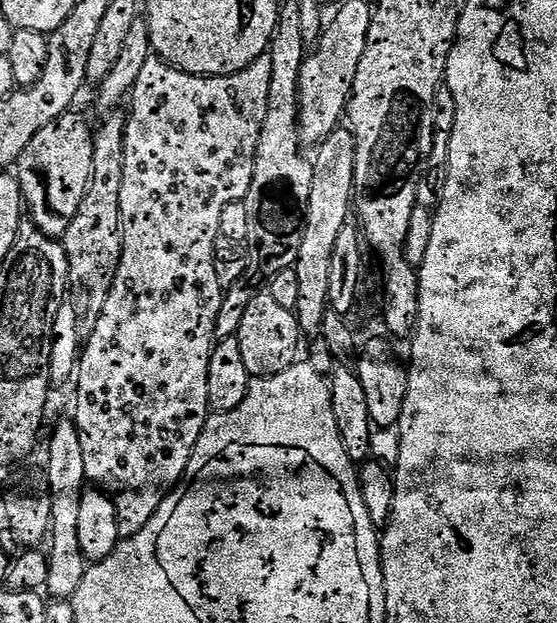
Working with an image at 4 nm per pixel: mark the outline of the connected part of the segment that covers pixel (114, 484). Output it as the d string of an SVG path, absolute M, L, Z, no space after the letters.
M268 53L259 56L247 68L234 74L220 76L202 76L188 74L185 70L162 62L156 56L150 56L135 80L131 103L133 111L128 111L125 125L125 167L123 168L123 192L119 198L121 205L121 235L123 252L119 260L117 275L111 292L103 304L100 314L96 315L93 331L84 339L83 349L77 364L75 383L77 382L77 414L75 421L81 434L81 447L85 457L85 476L90 483L108 492L117 503L119 534L122 539L135 536L153 517L156 510L177 487L185 475L186 468L193 455L195 444L205 430L205 421L209 418L211 407L207 392L209 376L209 358L215 345L216 318L219 316L223 297L223 283L217 274L219 258L213 253L217 250L223 208L227 204L239 202L249 197L255 156L259 148L259 136L263 132L263 120L267 116L267 100L271 96L271 60Z

